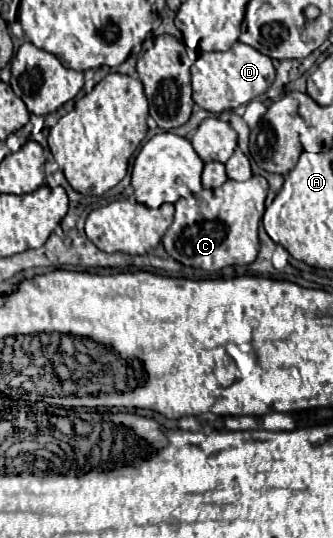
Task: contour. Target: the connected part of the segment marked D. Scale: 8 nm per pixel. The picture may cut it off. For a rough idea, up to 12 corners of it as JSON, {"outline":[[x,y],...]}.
{"outline":[[250,45],[201,52],[192,99],[232,111],[268,91],[276,69]]}

